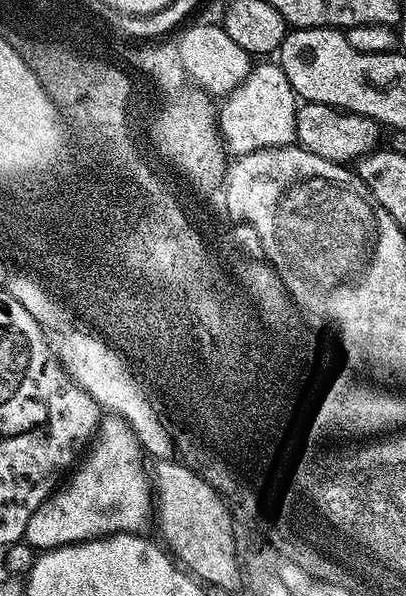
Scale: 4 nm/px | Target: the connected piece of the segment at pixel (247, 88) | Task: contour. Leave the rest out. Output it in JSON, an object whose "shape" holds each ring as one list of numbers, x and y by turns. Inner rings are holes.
{"shape":[[261,61,248,78,219,107,222,136,234,152,259,151,264,147,287,147,297,138,299,98,288,83,284,71,273,61]]}

